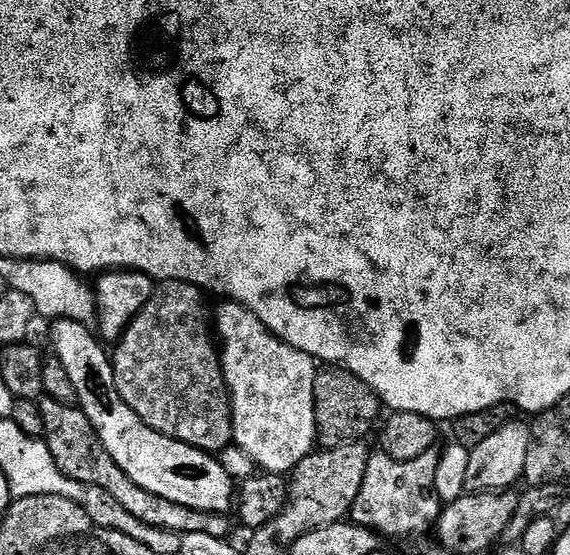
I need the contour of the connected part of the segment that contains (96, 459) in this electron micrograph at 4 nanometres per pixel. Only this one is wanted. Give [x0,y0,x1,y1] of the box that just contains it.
[38,398,231,539]

